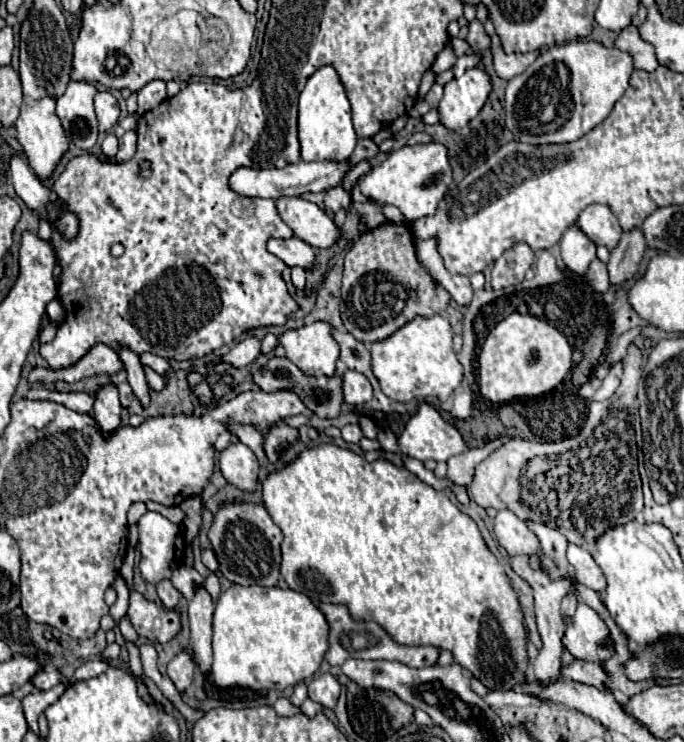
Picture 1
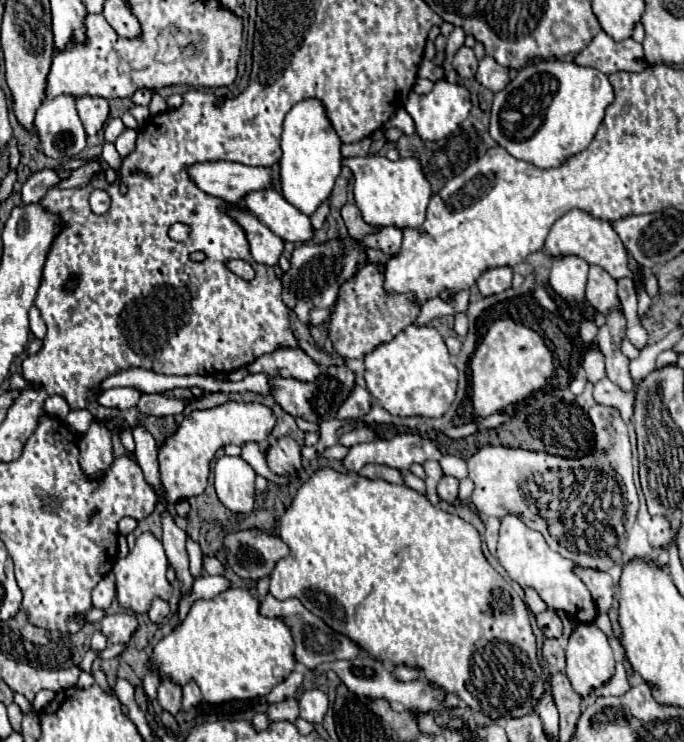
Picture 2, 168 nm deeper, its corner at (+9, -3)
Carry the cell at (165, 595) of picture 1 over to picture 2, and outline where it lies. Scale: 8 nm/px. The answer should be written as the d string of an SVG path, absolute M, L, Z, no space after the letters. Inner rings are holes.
M154 600L150 610L148 610L148 618L154 622L154 624L160 624L170 612L170 606L166 600Z

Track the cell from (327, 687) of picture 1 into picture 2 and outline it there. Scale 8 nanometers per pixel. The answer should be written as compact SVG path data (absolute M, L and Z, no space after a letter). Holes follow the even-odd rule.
M308 690L300 698L300 718L308 720L310 724L322 722L328 710L328 696L322 690Z

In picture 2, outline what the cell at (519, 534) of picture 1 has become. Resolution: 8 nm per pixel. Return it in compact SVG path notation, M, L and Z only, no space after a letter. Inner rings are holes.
M508 514L502 518L496 558L514 582L518 582L522 588L524 586L534 588L550 608L564 610L572 622L590 624L596 618L596 604L594 604L588 588L584 586L584 582L574 572L574 568L578 564L572 560L566 560L558 552L550 550L544 536L540 532L528 528L518 516Z

